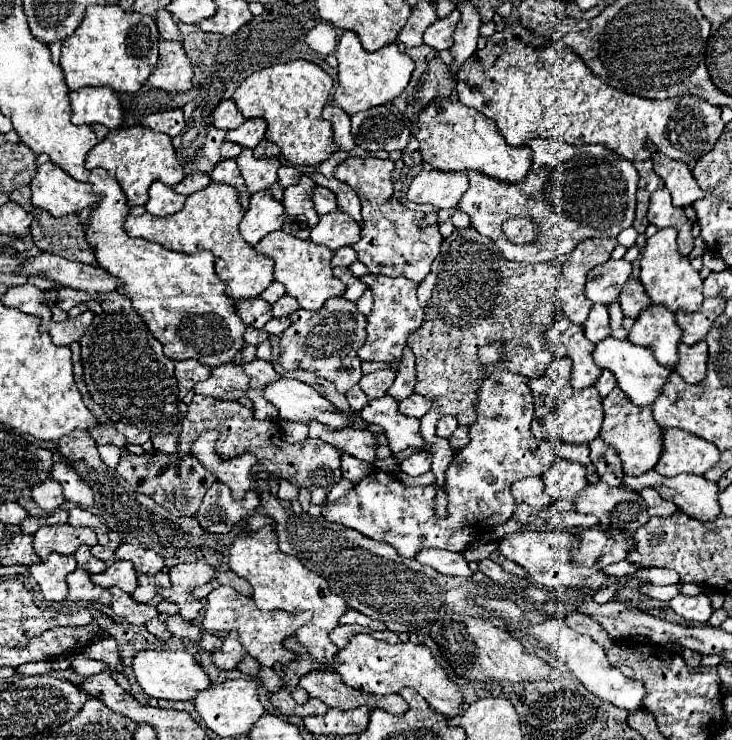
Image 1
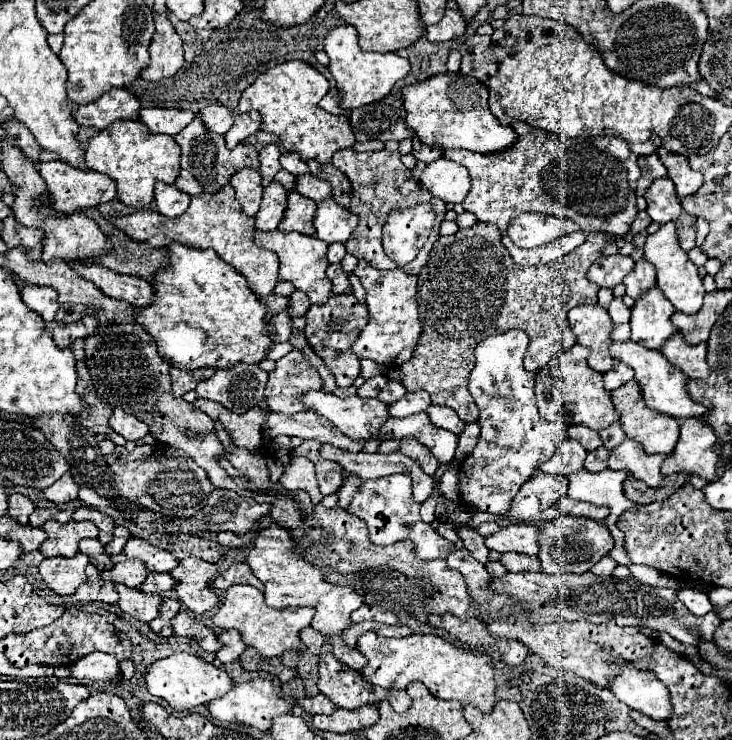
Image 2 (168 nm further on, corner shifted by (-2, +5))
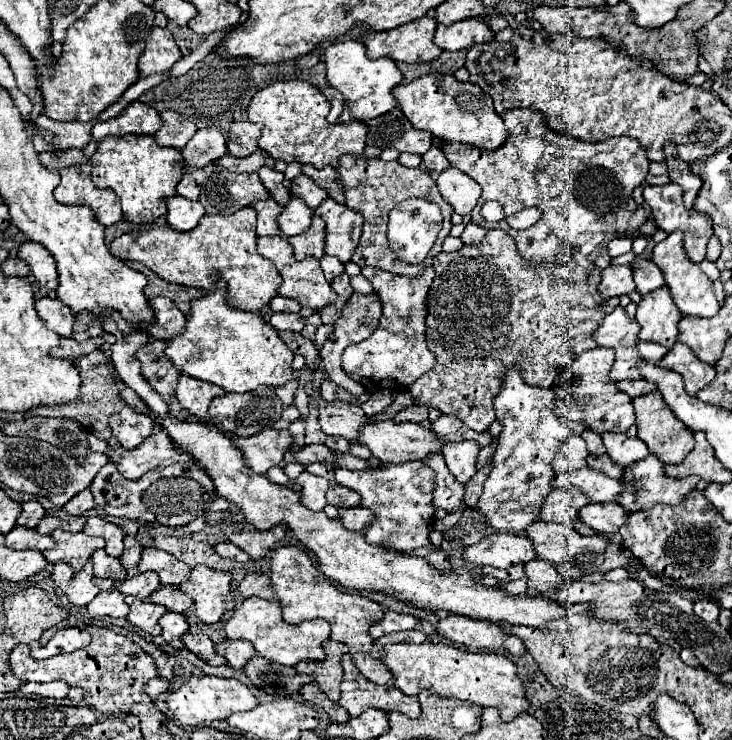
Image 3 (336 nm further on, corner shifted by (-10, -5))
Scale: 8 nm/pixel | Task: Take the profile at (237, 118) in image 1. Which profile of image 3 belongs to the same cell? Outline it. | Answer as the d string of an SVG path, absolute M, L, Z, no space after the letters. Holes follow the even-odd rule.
M206 126L194 134L194 138L182 148L186 164L204 166L226 154L226 136L218 126Z

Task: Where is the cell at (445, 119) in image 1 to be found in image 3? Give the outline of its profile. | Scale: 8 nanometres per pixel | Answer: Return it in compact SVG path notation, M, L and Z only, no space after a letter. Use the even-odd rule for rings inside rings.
M426 74L410 84L396 86L392 94L414 128L432 132L432 136L438 140L470 144L486 152L500 148L508 140L508 132L502 118L494 110L490 94L482 92L482 88L472 82L458 82L454 76Z

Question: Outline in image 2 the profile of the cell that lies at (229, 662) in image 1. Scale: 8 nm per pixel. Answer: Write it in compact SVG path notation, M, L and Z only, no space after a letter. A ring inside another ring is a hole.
M234 628L220 632L220 634L218 634L218 640L222 642L222 648L216 652L216 656L218 656L218 660L224 662L224 664L238 660L238 656L246 650L246 644L244 644L240 632L234 630Z

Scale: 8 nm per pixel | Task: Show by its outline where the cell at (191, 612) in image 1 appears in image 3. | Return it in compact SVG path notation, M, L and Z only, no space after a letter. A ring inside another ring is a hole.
M196 566L192 570L190 578L184 584L180 584L180 590L194 600L196 616L204 624L214 624L214 622L222 620L222 616L228 610L234 610L234 594L232 594L230 582L232 582L232 574L230 572L218 572L218 570L212 570L208 566Z

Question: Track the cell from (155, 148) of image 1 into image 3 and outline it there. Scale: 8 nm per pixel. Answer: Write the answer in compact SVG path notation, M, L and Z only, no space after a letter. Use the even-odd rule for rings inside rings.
M108 136L98 142L98 150L90 158L92 182L98 188L110 188L122 202L124 218L134 224L150 224L166 214L166 198L176 196L178 180L184 174L184 160L180 150L164 148L152 136Z

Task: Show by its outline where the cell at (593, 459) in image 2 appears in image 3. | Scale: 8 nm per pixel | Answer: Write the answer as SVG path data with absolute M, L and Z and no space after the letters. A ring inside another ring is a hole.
M606 454L604 456L588 456L588 466L598 470L598 472L604 472L606 476L612 476L612 478L620 478L624 474L622 468L618 468Z

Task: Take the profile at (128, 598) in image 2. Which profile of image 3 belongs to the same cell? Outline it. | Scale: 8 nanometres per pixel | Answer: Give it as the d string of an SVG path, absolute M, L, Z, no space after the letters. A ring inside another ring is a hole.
M126 596L126 604L130 606L130 614L126 616L134 626L138 626L140 630L144 630L146 634L158 636L160 634L160 626L158 626L158 618L162 614L166 614L166 608L152 604L148 600L138 600L132 596Z

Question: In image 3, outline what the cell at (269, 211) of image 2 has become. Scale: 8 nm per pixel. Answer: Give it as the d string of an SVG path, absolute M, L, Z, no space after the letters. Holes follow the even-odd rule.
M290 196L288 204L284 206L284 210L282 210L280 216L278 216L280 232L282 232L286 238L306 232L308 226L310 226L312 214L314 214L314 210L310 210L302 200L298 200L296 196Z

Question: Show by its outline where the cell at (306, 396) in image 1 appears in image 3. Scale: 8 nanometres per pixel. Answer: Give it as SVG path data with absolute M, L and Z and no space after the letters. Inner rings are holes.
M392 418L386 420L368 420L362 424L356 442L364 444L372 456L376 456L382 464L402 464L402 462L410 462L410 460L422 460L432 452L440 452L442 442L438 440L438 436L432 430L426 430L420 424L414 422L406 422L406 424L398 424Z

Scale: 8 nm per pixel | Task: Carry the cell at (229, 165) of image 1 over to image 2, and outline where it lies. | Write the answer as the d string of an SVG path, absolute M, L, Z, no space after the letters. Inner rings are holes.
M238 170L234 178L230 180L230 186L236 190L236 196L242 204L242 210L248 216L256 216L262 200L262 178L258 176L256 170Z

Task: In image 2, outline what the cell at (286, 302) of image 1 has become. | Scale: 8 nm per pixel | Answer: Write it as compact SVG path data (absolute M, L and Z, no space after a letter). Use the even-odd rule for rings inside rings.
M296 290L296 292L292 294L292 298L290 298L290 306L292 306L290 316L296 318L296 316L304 316L312 304L310 304L310 300L306 298L306 294L302 294L302 292Z

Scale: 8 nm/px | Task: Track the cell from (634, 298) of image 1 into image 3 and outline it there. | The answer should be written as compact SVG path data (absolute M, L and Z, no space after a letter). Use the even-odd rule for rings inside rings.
M636 258L632 262L632 274L634 274L634 282L636 282L636 290L646 296L652 290L664 286L664 276L658 270L658 266L652 260L644 260L644 258Z

